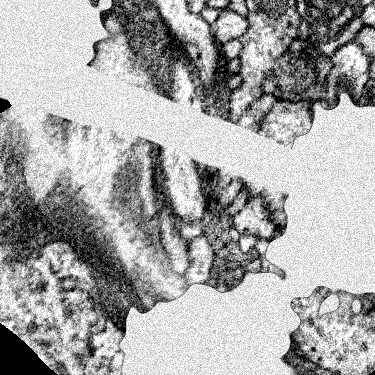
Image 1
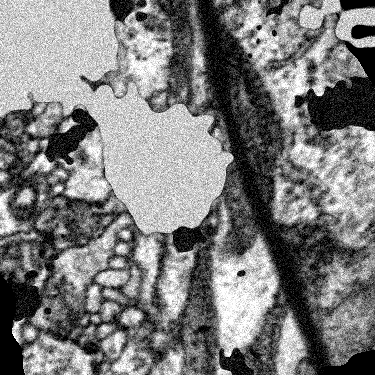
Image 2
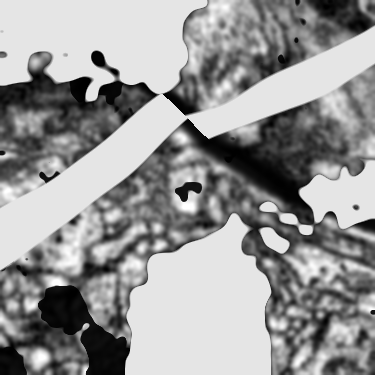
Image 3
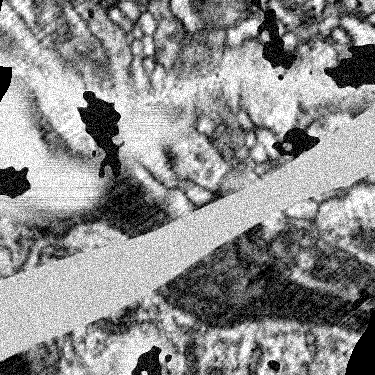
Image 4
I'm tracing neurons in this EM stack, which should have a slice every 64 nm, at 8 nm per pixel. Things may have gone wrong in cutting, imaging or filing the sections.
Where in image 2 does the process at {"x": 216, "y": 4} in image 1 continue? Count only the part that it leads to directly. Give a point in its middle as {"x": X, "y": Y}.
{"x": 107, "y": 314}

